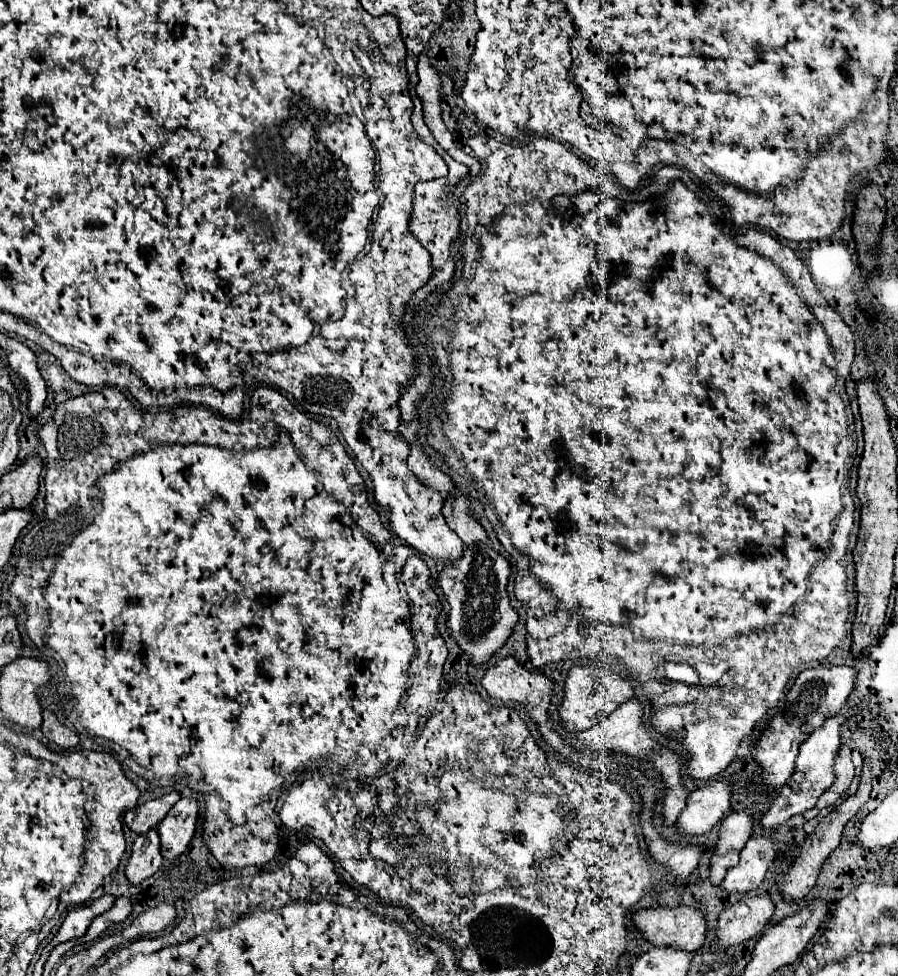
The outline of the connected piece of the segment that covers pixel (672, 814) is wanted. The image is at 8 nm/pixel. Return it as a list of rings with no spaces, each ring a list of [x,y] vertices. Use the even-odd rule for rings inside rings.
[[[667,785],[667,795],[663,801],[663,817],[667,825],[673,825],[685,807],[687,807],[687,789]]]

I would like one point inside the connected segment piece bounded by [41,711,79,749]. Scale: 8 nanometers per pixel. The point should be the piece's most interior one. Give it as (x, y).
(54, 731)

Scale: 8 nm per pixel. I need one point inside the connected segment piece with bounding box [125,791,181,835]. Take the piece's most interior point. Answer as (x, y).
(140, 819)

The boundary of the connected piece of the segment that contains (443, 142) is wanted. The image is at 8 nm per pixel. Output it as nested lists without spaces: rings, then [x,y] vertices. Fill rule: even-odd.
[[[423,51],[419,55],[417,61],[417,71],[419,71],[419,83],[417,83],[417,93],[423,99],[425,105],[425,121],[427,127],[431,129],[431,133],[437,137],[439,145],[459,163],[465,163],[469,167],[469,175],[477,175],[479,173],[479,161],[469,157],[467,153],[463,153],[463,149],[455,143],[453,135],[447,131],[443,119],[441,119],[441,77],[439,71],[431,65],[427,51]]]

